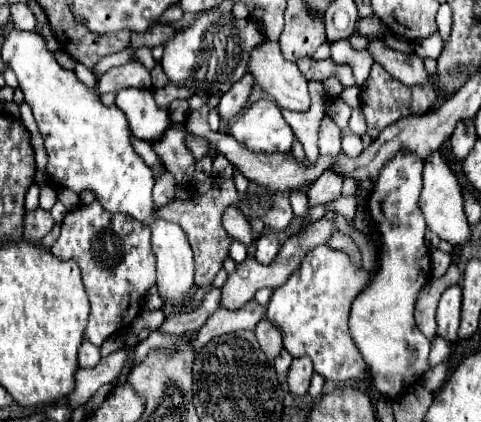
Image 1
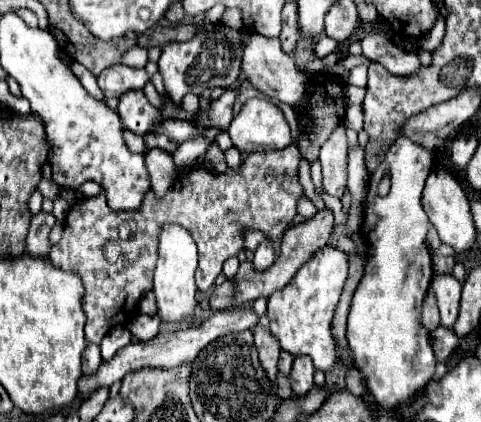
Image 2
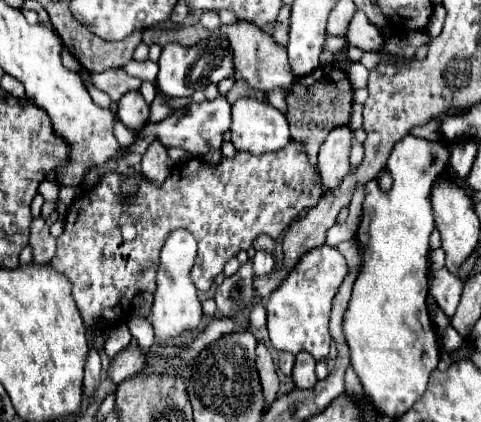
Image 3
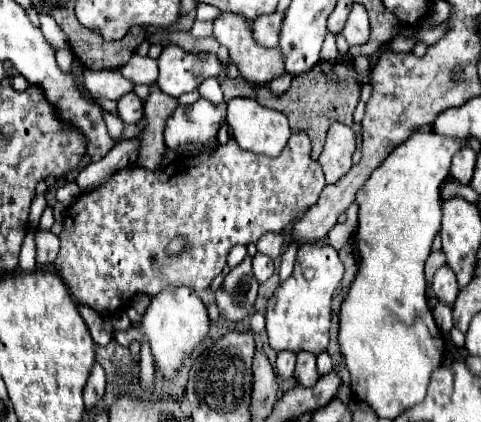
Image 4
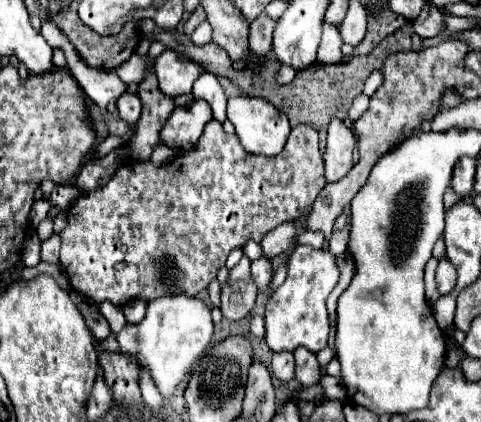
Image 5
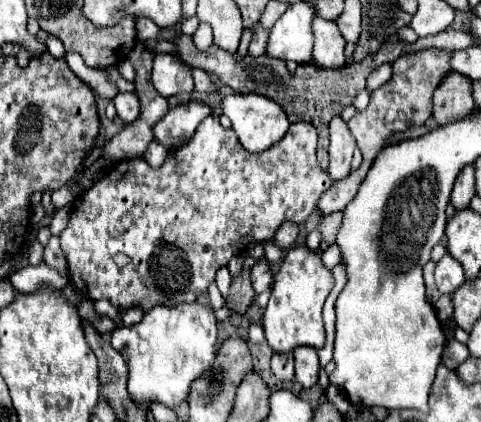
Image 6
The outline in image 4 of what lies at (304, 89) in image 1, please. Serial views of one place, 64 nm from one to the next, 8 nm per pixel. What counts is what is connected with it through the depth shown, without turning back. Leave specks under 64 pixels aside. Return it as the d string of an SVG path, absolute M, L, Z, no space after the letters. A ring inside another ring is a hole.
M224 12L218 20L214 20L214 38L228 50L230 62L238 66L240 76L244 80L254 80L254 86L268 86L274 78L284 76L284 58L280 56L280 48L260 48L260 44L254 44L252 40L252 20Z

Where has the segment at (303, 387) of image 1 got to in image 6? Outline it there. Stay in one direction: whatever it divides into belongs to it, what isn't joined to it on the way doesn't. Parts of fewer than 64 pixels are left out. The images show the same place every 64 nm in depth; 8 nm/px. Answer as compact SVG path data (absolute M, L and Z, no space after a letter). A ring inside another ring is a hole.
M300 346L294 350L294 358L296 358L296 380L304 388L312 388L314 384L318 384L320 362L318 362L316 348Z

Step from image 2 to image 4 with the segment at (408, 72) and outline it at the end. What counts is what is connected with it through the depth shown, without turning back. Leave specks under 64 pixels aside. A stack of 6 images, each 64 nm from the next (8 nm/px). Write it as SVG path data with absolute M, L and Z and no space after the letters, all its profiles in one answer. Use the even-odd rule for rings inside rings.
M354 4L348 22L342 30L342 34L346 36L346 42L350 46L360 46L366 44L370 38L370 24L368 24L368 14L360 4Z

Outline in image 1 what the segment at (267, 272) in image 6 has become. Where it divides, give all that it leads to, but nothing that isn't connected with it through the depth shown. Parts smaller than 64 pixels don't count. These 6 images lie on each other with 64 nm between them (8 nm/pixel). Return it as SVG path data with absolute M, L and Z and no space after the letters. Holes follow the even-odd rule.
M264 232L258 240L258 250L256 250L256 260L262 264L270 264L274 256L280 250L280 238L276 232Z

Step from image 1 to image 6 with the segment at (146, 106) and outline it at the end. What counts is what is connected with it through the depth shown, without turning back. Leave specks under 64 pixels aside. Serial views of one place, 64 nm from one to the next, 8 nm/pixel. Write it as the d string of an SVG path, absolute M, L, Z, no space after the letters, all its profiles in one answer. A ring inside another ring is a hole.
M130 92L118 94L118 96L114 98L114 104L116 104L116 112L118 112L118 116L120 116L120 120L122 120L124 124L134 122L134 120L138 118L138 114L140 114L138 98L136 98L134 94L130 94Z

